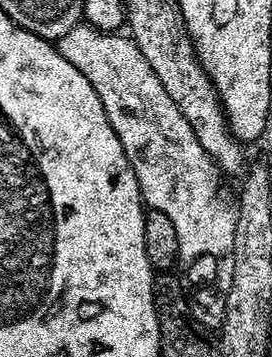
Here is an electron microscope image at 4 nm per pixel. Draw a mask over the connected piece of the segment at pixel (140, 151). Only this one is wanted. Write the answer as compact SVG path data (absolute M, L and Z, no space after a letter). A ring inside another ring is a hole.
M81 21L57 41L57 46L61 57L65 57L65 61L69 61L69 65L73 65L73 69L80 71L85 81L97 89L97 97L101 97L109 125L117 133L121 149L125 149L125 157L129 157L144 204L152 211L165 213L169 221L173 221L173 229L177 229L180 260L189 264L199 255L226 256L233 245L235 211L227 208L226 201L219 196L211 159L205 149L201 149L189 121L181 117L181 109L173 105L169 93L165 93L161 81L157 81L157 73L149 69L149 61L141 57L141 49L137 49L135 40L123 33L98 31Z

